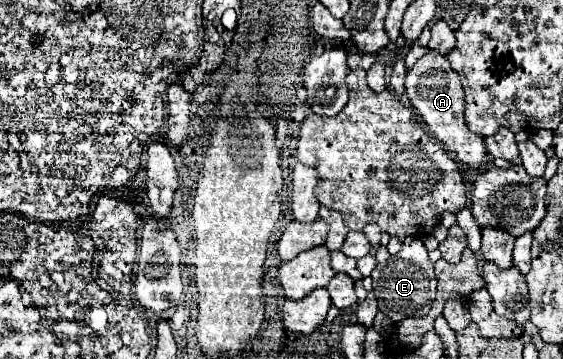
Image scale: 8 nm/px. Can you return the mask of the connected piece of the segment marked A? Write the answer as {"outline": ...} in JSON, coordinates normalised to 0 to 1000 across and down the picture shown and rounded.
{"outline":[[[757,145],[721,206],[721,267],[728,273],[739,312],[760,345],[760,362],[796,412],[803,440],[824,462],[853,468],[867,451],[867,412],[860,401],[860,379],[842,373],[824,334],[824,251],[810,201],[803,201],[789,150]]]}

